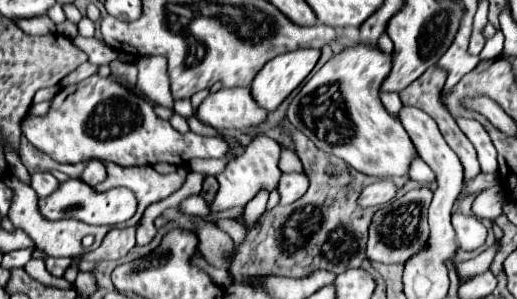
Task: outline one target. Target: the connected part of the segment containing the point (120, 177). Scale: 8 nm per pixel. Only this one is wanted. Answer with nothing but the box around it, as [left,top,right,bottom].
[96,161,186,227]

